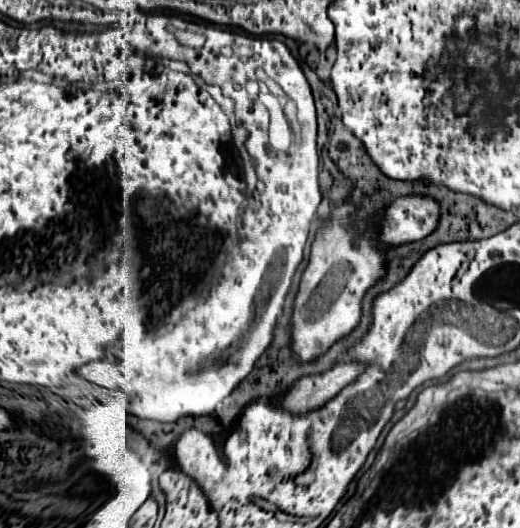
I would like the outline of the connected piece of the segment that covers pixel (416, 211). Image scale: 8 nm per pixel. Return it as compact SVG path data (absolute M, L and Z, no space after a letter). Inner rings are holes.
M398 197L382 217L382 239L392 245L428 237L440 221L440 205L432 197Z

